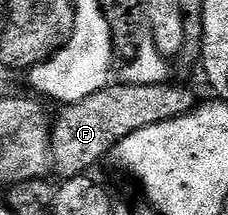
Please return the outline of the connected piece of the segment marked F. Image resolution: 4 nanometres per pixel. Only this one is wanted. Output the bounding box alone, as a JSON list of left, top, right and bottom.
[50,83,196,179]

